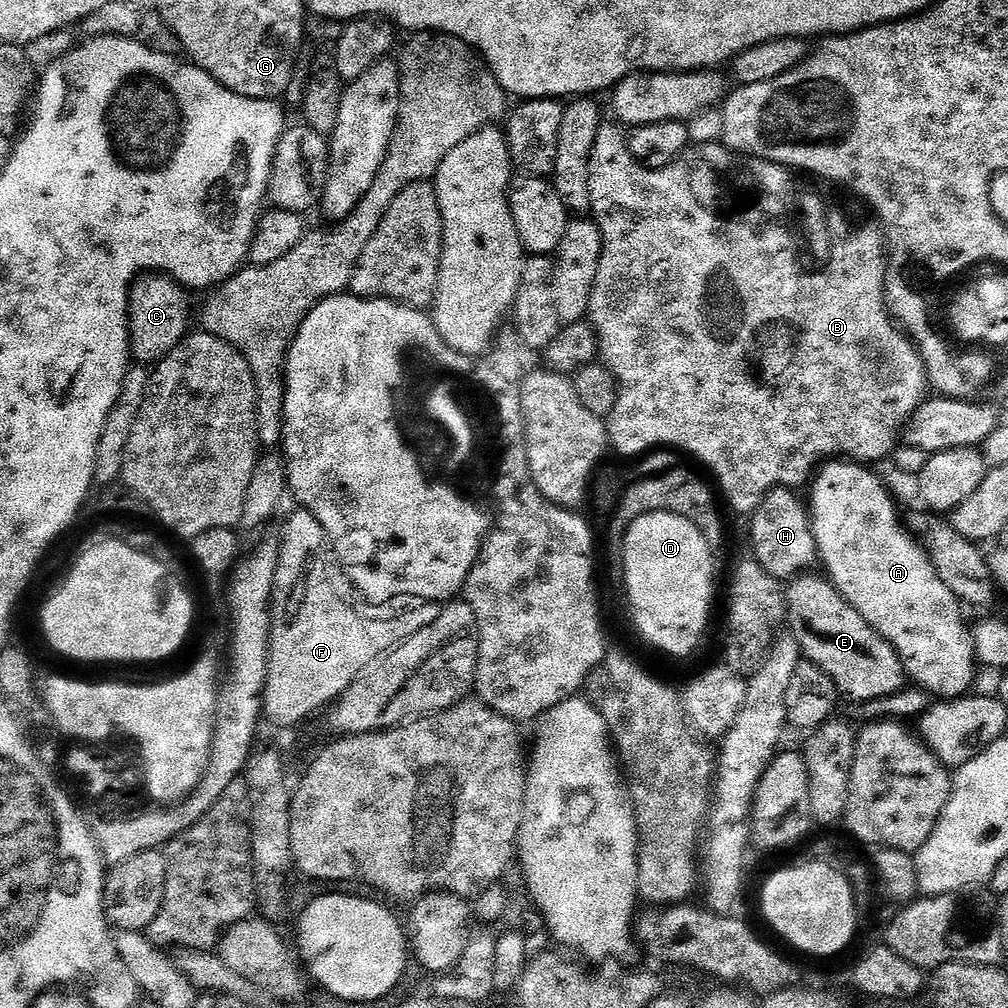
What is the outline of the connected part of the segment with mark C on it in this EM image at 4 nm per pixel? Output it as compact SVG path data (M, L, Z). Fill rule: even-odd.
M149 271L141 274L132 282L128 289L128 339L130 341L130 356L137 365L155 366L171 354L189 335L188 328L188 296L179 279L167 274Z

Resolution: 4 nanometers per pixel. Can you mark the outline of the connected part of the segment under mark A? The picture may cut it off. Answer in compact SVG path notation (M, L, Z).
M832 458L811 481L810 515L819 563L824 563L823 571L827 579L844 595L844 600L850 602L850 606L854 606L866 622L870 622L872 629L883 640L890 642L907 679L913 685L938 698L959 698L971 689L968 687L978 669L976 651L972 645L972 628L964 625L964 616L960 613L962 604L946 582L942 582L927 549L909 531L902 516L900 520L901 509L895 497L888 492L881 477L868 468L871 467L848 458Z

